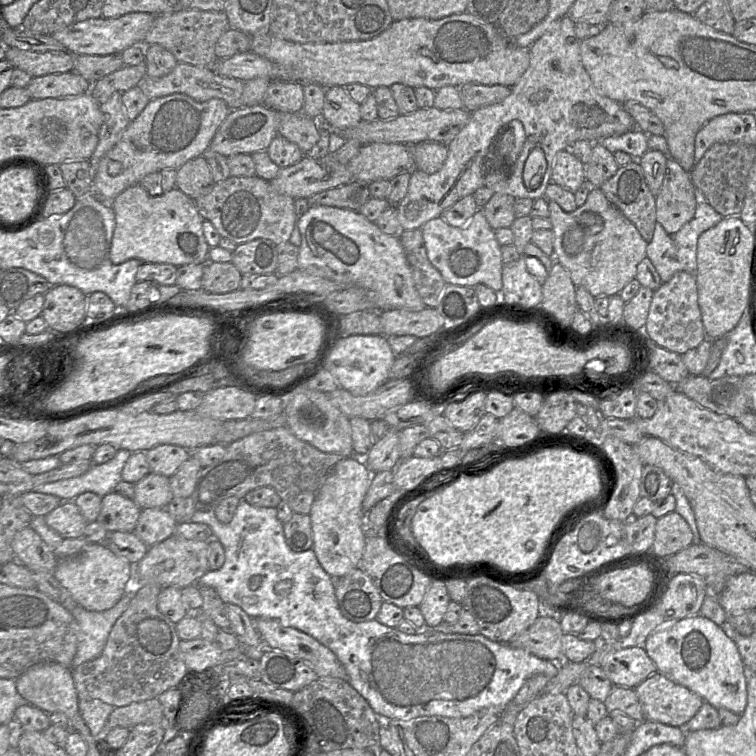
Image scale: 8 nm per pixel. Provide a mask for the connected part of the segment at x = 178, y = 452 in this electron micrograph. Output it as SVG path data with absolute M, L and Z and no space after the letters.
M163 444L146 452L152 473L171 477L191 455L191 451L177 445Z

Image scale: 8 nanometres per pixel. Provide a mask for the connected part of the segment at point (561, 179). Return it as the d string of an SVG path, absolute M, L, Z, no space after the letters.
M569 150L559 151L553 160L551 182L575 193L585 181L585 165Z

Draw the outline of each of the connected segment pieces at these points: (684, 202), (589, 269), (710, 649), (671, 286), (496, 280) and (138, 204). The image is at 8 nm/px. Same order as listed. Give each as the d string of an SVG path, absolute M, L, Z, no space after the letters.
M668 158L666 172L656 195L656 221L668 234L678 232L695 215L695 186L691 175L673 158Z
M591 187L585 203L573 212L564 212L554 201L548 201L548 211L552 224L555 261L568 271L575 287L585 288L593 297L610 297L619 294L625 285L636 277L638 264L647 257L648 243L635 225L606 198L599 187Z
M702 615L687 617L671 623L671 627L666 630L655 630L646 639L644 649L656 665L657 672L698 694L704 702L716 709L725 708L739 715L744 712L747 705L744 663L735 642L727 636L721 626Z
M681 271L677 272L670 281L662 283L654 292L642 332L660 347L680 355L697 347L706 339L698 304L696 275Z
M478 209L473 218L464 226L457 228L448 225L440 217L426 222L421 227L427 257L441 273L446 284L475 287L483 284L494 292L502 288L501 246L495 237L495 231L489 226L483 211Z
M139 184L130 186L116 196L111 202L116 226L109 250L113 264L121 264L130 259L141 260L142 263L172 264L176 267L187 264L206 264L209 262L208 253L211 248L203 233L203 217L200 215L195 200L184 194L178 188L160 195L152 196Z

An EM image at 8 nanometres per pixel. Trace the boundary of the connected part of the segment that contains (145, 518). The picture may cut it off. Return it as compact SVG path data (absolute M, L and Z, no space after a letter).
M147 508L141 510L134 533L150 547L173 536L177 526L166 508Z

